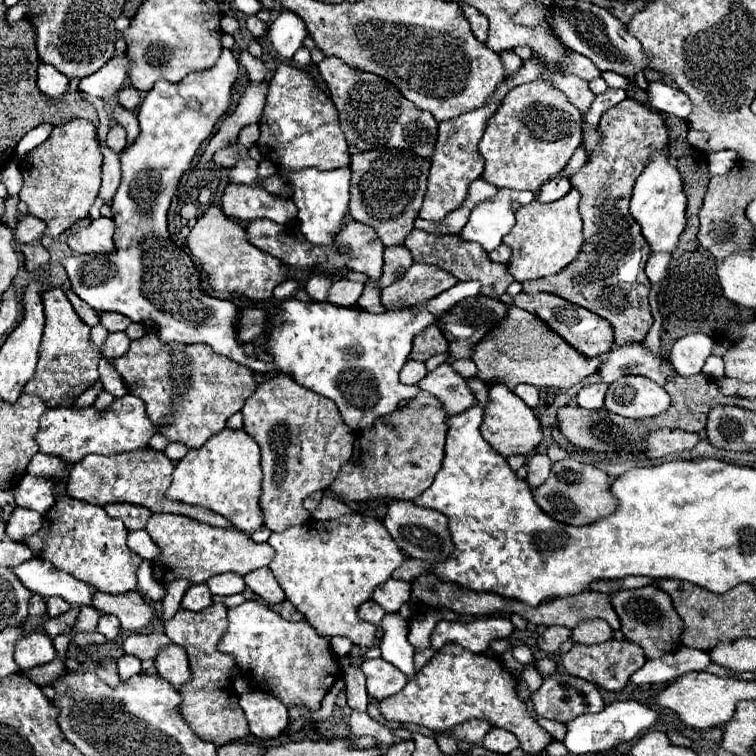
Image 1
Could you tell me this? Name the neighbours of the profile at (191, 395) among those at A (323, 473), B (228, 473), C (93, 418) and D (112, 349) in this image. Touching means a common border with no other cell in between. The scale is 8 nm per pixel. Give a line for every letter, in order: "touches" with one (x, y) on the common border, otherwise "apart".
A: touches (248, 397)
B: touches (206, 439)
C: touches (145, 409)
D: touches (124, 353)

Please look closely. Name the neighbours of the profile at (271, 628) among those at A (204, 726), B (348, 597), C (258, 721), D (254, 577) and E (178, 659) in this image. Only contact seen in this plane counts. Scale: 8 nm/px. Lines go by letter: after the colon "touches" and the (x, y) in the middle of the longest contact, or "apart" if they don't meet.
A: touches (220, 641)
B: touches (314, 628)
C: touches (273, 695)
D: touches (269, 605)
E: apart

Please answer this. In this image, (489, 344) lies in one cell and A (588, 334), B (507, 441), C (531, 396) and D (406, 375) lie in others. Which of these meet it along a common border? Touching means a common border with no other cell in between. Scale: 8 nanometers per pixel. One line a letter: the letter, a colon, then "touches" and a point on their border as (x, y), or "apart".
A: touches (554, 331)
B: touches (504, 384)
C: touches (525, 383)
D: apart

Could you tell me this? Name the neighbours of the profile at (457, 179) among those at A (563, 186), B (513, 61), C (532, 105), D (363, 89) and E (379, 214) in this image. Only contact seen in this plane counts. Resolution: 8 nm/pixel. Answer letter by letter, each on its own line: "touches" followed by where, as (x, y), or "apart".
A: apart
B: touches (517, 72)
C: touches (491, 116)
D: touches (436, 140)
E: touches (426, 188)

